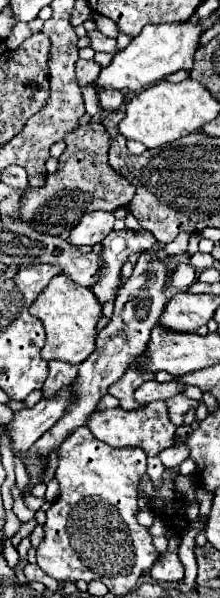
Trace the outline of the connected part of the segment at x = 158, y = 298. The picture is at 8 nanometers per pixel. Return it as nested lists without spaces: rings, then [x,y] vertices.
[[[157,242],[151,250],[147,250],[145,254],[139,254],[139,260],[133,268],[133,274],[119,288],[117,298],[115,298],[115,314],[113,314],[111,322],[99,332],[97,346],[95,346],[93,354],[85,362],[81,362],[79,376],[77,376],[75,384],[71,386],[71,388],[75,388],[75,404],[71,406],[71,412],[67,412],[67,416],[63,416],[63,420],[59,420],[59,424],[55,424],[51,430],[47,430],[29,448],[29,460],[25,462],[25,466],[29,470],[29,482],[31,482],[29,488],[33,488],[39,482],[39,472],[41,472],[41,466],[45,462],[45,456],[53,448],[59,448],[59,444],[75,428],[85,424],[87,416],[97,408],[99,398],[105,396],[107,388],[125,374],[127,360],[131,360],[131,356],[137,356],[139,352],[143,352],[143,348],[147,348],[149,334],[151,334],[153,326],[157,324],[159,312],[163,312],[163,308],[167,304],[167,298],[165,298],[163,292],[165,292],[165,284],[171,276],[171,268],[167,266],[167,258],[157,258],[161,248],[163,248],[163,244]]]

